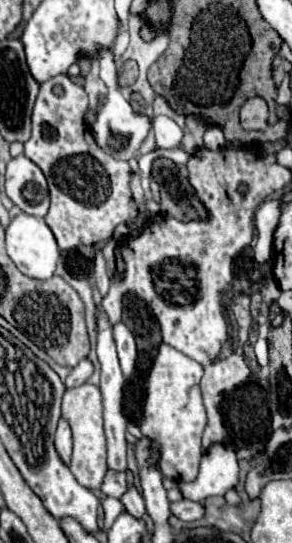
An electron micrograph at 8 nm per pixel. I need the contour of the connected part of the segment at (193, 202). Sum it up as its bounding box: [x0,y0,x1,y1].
[152,158,206,220]

